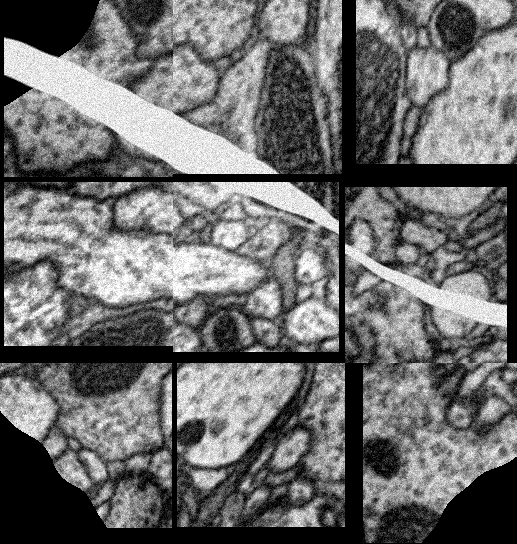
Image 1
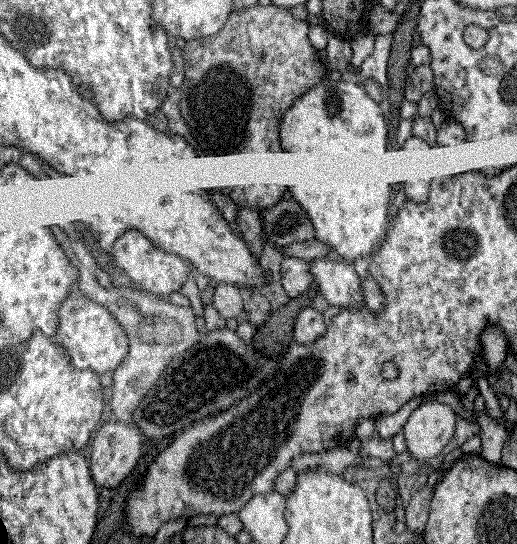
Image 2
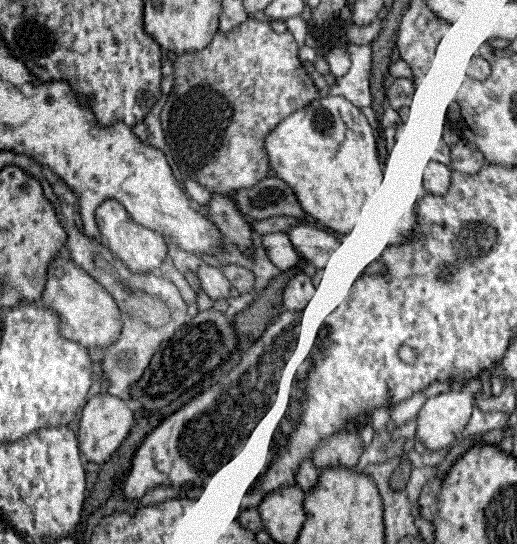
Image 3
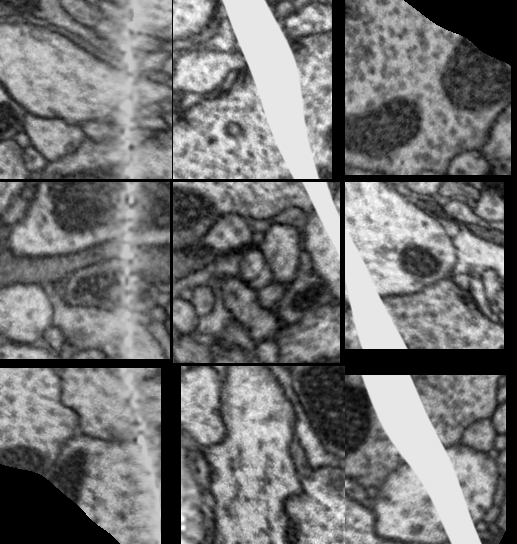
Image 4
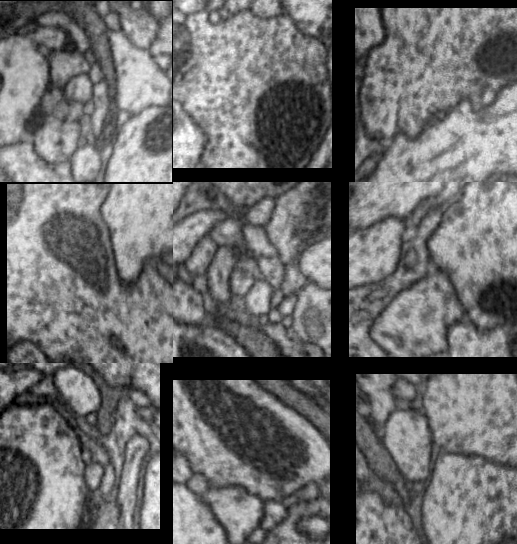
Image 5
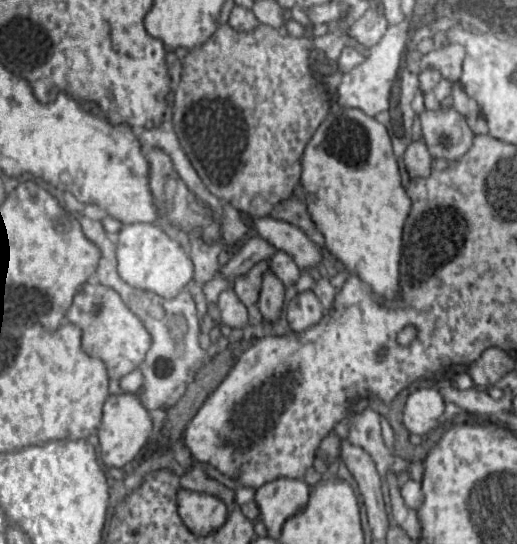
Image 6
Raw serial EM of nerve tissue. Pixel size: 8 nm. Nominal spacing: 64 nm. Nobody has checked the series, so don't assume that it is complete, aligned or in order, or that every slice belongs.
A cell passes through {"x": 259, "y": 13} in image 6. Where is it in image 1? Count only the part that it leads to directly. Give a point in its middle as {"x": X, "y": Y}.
{"x": 70, "y": 471}

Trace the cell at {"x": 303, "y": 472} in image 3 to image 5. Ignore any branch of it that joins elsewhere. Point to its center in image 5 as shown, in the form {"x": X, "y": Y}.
{"x": 198, "y": 483}

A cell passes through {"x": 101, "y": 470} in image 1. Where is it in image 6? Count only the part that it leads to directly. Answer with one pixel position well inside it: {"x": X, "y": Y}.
{"x": 321, "y": 14}

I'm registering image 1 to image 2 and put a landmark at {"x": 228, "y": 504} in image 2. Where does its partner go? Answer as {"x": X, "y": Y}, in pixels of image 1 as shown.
{"x": 398, "y": 56}

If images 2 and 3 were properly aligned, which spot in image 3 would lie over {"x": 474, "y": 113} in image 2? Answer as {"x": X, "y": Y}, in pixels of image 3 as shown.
{"x": 488, "y": 141}

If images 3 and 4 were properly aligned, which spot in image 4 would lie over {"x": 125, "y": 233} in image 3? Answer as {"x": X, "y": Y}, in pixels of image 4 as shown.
{"x": 201, "y": 411}

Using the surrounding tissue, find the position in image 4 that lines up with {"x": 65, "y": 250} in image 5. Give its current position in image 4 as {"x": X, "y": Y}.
{"x": 385, "y": 116}

